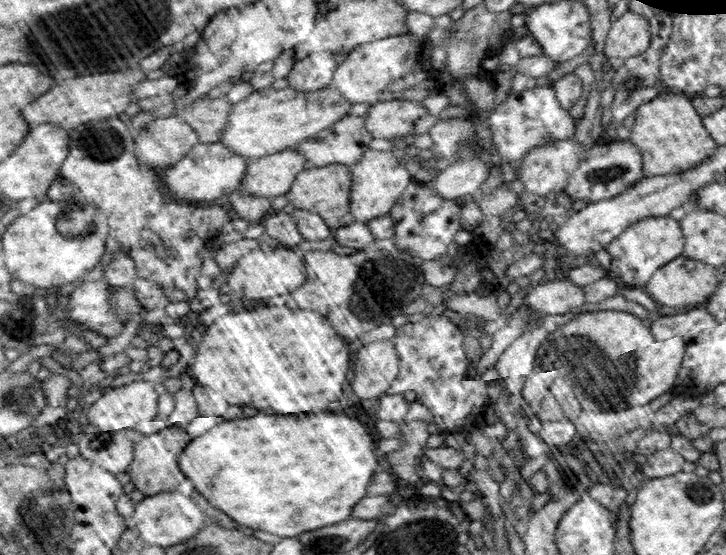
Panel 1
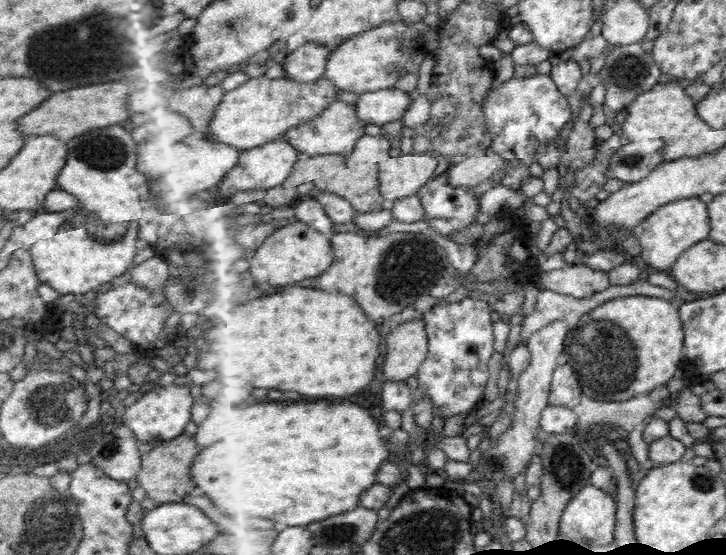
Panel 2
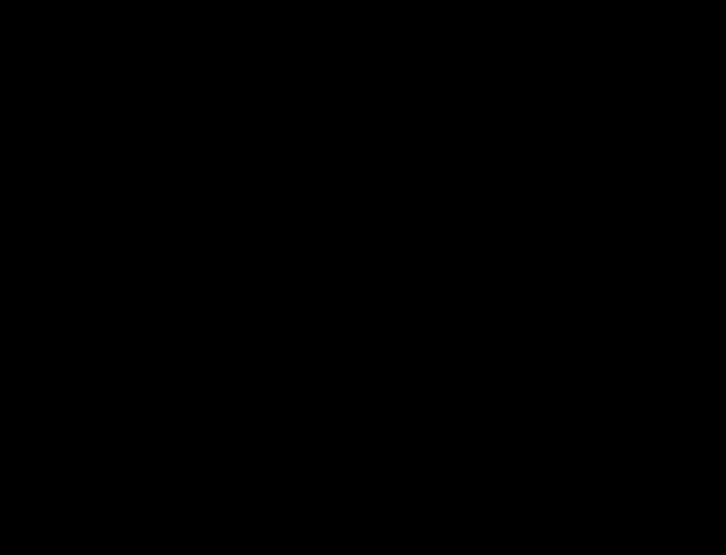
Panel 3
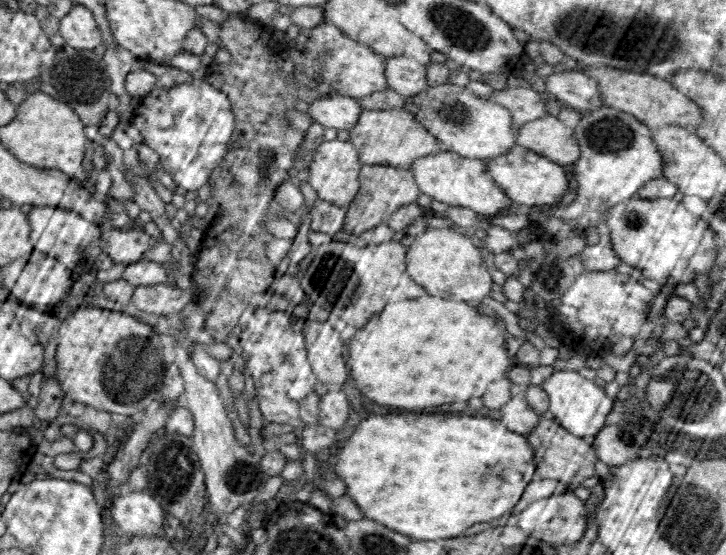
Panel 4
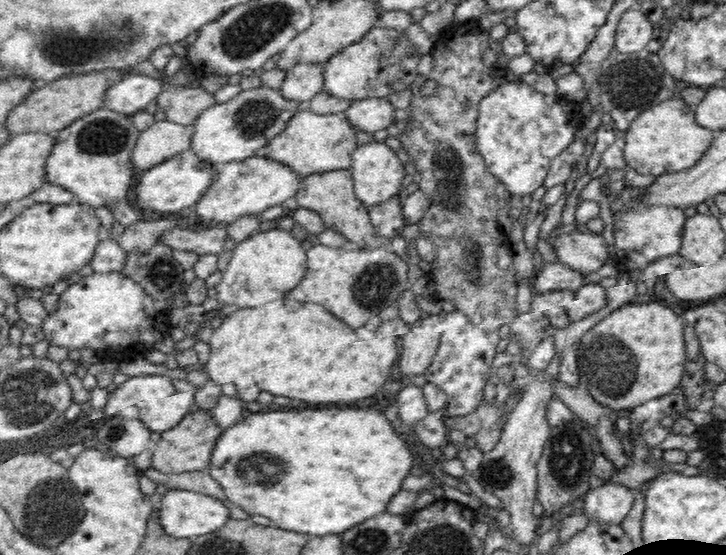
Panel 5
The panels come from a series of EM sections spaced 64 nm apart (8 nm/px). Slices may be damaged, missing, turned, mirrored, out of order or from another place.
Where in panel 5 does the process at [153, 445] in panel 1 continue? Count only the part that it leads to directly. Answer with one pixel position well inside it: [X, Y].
[191, 447]

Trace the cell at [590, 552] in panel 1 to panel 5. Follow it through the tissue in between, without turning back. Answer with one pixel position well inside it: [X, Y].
[610, 503]

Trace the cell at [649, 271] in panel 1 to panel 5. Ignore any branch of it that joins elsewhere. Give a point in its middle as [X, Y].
[644, 234]

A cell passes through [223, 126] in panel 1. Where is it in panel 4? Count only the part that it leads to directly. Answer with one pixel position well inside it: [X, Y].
[522, 105]

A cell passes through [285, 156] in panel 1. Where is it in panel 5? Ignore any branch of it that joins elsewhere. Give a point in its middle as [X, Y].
[247, 189]

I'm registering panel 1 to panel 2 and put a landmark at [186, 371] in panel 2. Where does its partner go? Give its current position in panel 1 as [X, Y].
[155, 366]

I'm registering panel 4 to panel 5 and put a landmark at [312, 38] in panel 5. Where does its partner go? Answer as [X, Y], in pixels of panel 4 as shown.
[398, 33]

